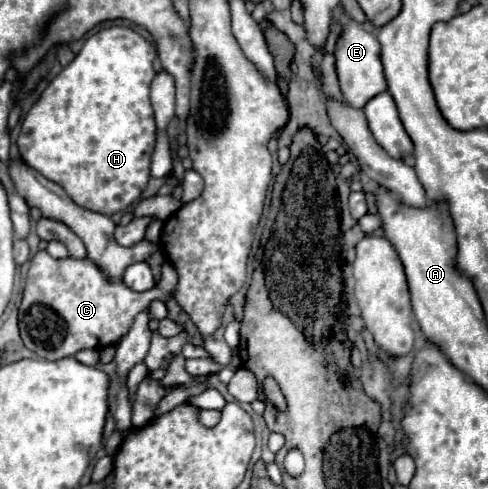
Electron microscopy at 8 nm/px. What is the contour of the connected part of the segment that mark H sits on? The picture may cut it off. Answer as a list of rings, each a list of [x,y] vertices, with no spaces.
[[[108,27],[92,35],[22,121],[16,143],[24,163],[58,183],[84,209],[112,215],[134,203],[150,179],[150,157],[156,143],[154,109],[150,105],[150,83],[156,77],[154,59],[154,45],[128,27]]]

